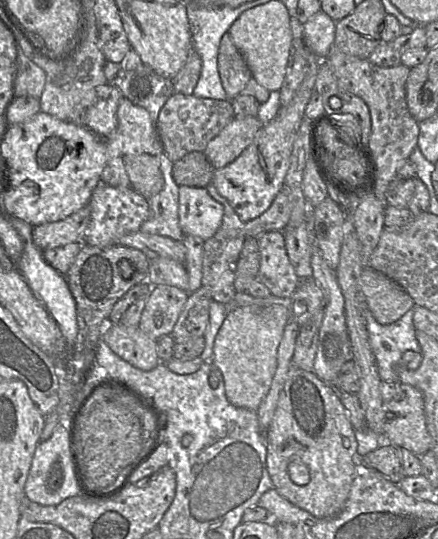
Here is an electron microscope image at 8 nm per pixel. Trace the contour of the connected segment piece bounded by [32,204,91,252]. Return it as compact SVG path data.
M87 204L63 220L33 227L33 243L43 252L70 243L83 245L83 233L89 224L90 216L91 210Z

